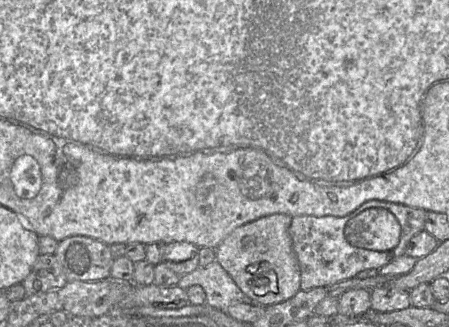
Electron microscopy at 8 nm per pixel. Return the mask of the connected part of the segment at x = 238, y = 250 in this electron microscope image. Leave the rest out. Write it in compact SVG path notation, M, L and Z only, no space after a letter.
M274 213L234 229L216 248L216 261L237 286L257 304L264 307L284 302L300 289L300 266L292 246L292 217Z

